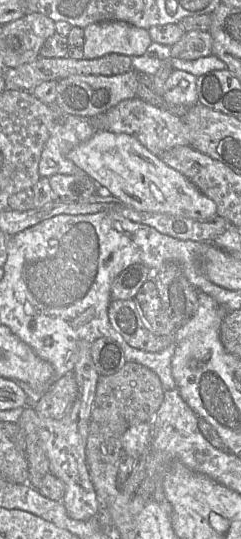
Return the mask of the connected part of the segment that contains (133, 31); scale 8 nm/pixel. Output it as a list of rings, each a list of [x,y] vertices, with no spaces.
[[[123,21],[92,23],[83,31],[85,40],[82,51],[85,60],[109,54],[139,57],[152,43],[148,30]]]

